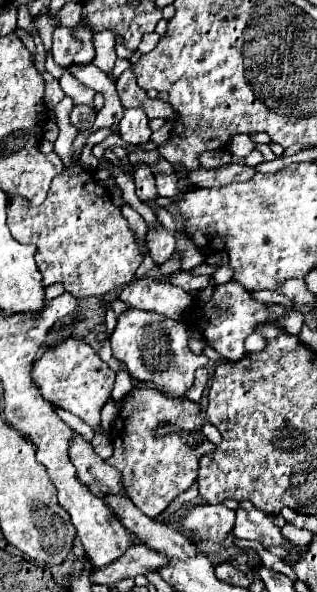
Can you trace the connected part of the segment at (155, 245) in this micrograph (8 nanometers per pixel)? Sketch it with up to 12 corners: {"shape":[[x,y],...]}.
{"shape":[[167,229],[147,235],[149,255],[163,263],[175,251],[175,239]]}

